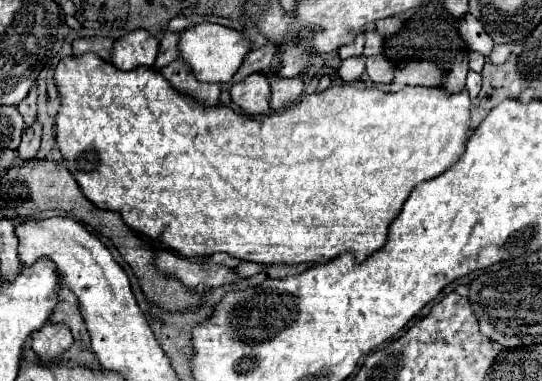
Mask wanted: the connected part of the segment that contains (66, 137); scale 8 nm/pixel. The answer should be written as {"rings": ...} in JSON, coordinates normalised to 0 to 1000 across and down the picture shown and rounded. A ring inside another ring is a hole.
{"rings":[[[172,136],[116,152],[109,173],[101,178],[98,215],[113,257],[113,289],[101,304],[101,373],[109,399],[116,404],[120,436],[127,441],[142,483],[149,488],[153,509],[186,551],[220,556],[227,583],[242,604],[345,677],[419,661],[456,688],[478,688],[478,693],[500,698],[500,693],[559,693],[559,688],[589,693],[589,688],[614,682],[618,672],[633,661],[648,661],[659,682],[670,682],[710,640],[718,588],[736,562],[758,499],[773,478],[806,467],[810,457],[817,457],[825,441],[832,441],[843,425],[843,415],[851,409],[851,394],[858,394],[862,341],[865,341],[862,236],[847,247],[825,247],[817,231],[747,226],[740,241],[710,247],[692,231],[625,220],[625,226],[603,231],[600,241],[555,252],[548,268],[541,268],[518,294],[504,294],[496,304],[456,304],[448,294],[437,294],[434,283],[408,278],[408,273],[378,278],[356,262],[352,252],[319,236],[319,226],[312,226],[312,215],[301,205],[293,184],[256,178],[256,184],[223,189],[205,163],[183,152]]]}

